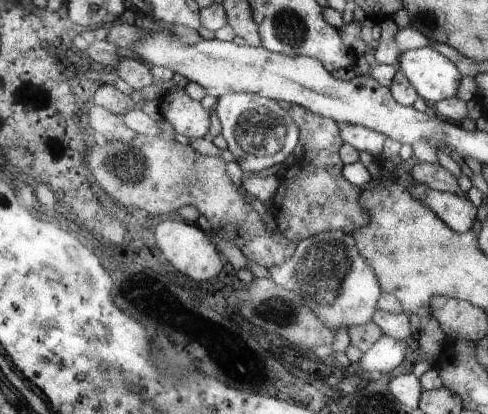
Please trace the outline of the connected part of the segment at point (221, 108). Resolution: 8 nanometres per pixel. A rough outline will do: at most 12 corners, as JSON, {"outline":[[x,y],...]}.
{"outline":[[271,98],[216,101],[227,149],[243,172],[283,163],[297,124]]}

